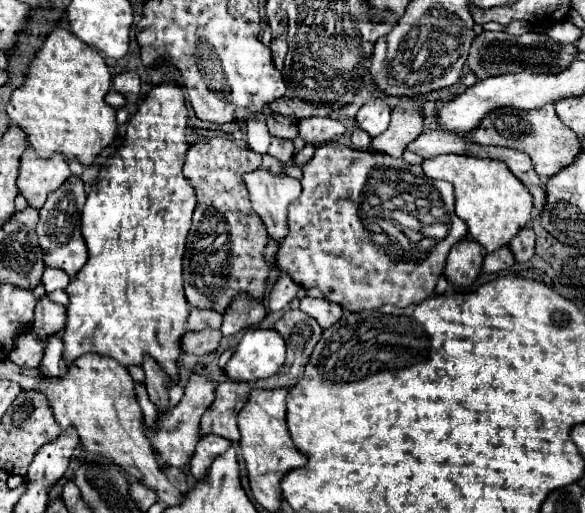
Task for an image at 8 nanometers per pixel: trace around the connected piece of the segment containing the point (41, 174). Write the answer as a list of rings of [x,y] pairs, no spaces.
[[[28,146],[24,156],[20,158],[20,174],[18,174],[18,190],[26,196],[28,204],[34,208],[42,208],[46,196],[60,188],[60,184],[70,176],[68,164],[64,156],[52,156],[48,160],[40,160],[36,152]]]

